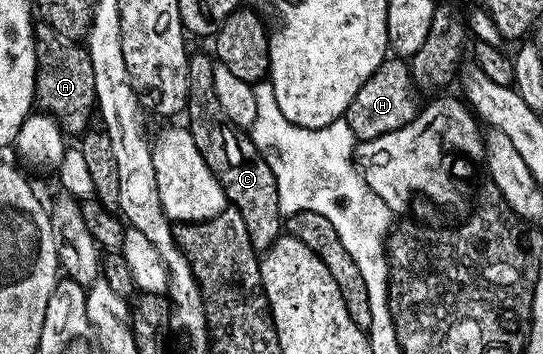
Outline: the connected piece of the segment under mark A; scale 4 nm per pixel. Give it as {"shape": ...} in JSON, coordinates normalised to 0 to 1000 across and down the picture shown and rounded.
{"shape":[[[90,73],[64,76],[66,88],[66,274],[64,297],[94,322],[120,381],[153,381],[164,364],[169,311],[179,308],[173,249],[173,192],[153,127],[109,105]]]}

